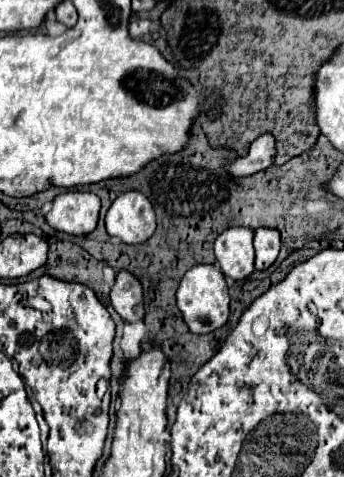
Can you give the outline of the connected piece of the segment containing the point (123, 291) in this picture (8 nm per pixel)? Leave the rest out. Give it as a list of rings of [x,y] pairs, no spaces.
[[[126,270],[118,272],[116,284],[110,292],[110,302],[112,302],[114,310],[122,316],[124,322],[138,322],[140,318],[144,318],[142,286]]]

